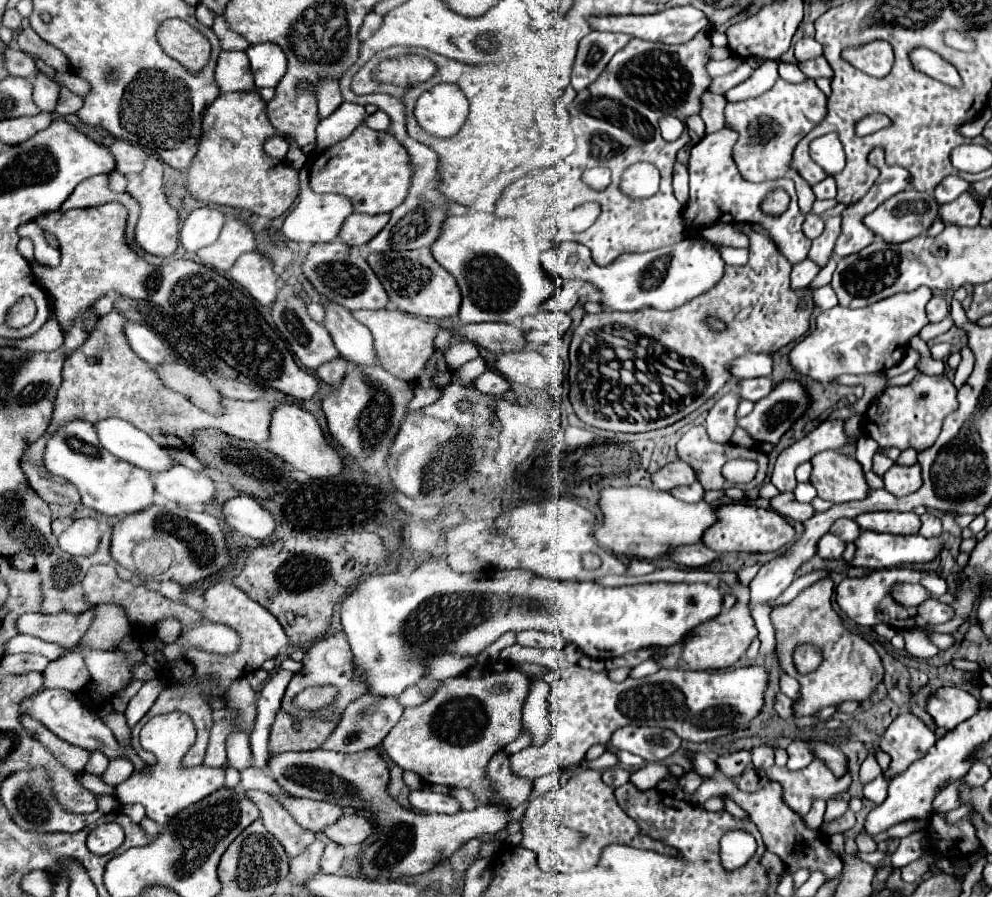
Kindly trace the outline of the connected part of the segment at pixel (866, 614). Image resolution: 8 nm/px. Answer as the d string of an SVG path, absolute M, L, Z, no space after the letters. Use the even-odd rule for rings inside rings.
M899 566L899 568L875 570L867 578L843 578L843 582L835 588L835 600L839 602L839 608L843 610L843 614L859 626L877 626L877 624L885 622L895 630L917 630L917 628L927 630L929 626L945 624L947 620L951 620L951 616L955 616L955 610L949 604L937 602L937 598L945 592L949 592L949 584L943 576L931 574L925 570L919 572L919 570L913 570L907 566ZM897 582L917 582L917 584L925 586L933 598L927 600L925 604L921 604L919 608L903 608L903 606L895 604L889 596L891 586Z

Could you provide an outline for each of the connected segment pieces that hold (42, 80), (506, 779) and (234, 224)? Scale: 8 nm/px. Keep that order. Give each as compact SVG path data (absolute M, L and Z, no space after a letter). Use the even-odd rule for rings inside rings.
M39 74L33 80L33 102L41 108L41 112L55 112L59 100L59 84L55 84L45 74Z
M503 750L491 758L487 766L487 778L491 780L491 786L497 794L495 800L507 808L517 808L519 804L527 802L533 788L533 780L523 780L523 776L511 774L509 754Z
M233 218L223 226L217 242L201 248L197 256L203 264L225 274L243 252L253 252L253 250L255 250L255 236L249 224Z

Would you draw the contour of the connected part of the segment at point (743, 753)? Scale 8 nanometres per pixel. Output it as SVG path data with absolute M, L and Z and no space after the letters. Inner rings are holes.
M737 750L733 754L727 756L719 756L717 760L717 768L725 774L725 776L739 776L751 762L751 754L747 750Z

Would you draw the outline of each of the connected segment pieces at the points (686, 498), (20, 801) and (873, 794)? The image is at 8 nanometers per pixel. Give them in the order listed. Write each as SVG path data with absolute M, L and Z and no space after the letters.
M699 482L691 484L691 486L683 486L683 488L673 488L669 494L675 496L677 500L683 500L683 502L701 502L703 500L703 488Z
M29 770L29 772L17 772L11 778L5 780L3 788L1 788L1 800L3 804L7 802L7 810L11 820L15 820L15 824L23 830L29 832L67 832L67 834L75 834L79 830L83 830L87 826L85 816L81 814L69 814L65 812L53 792L51 792L51 784L45 776L45 770Z
M877 776L871 782L867 782L863 786L863 794L865 794L865 798L869 798L875 804L883 804L883 800L887 796L887 782L885 782L885 778Z

